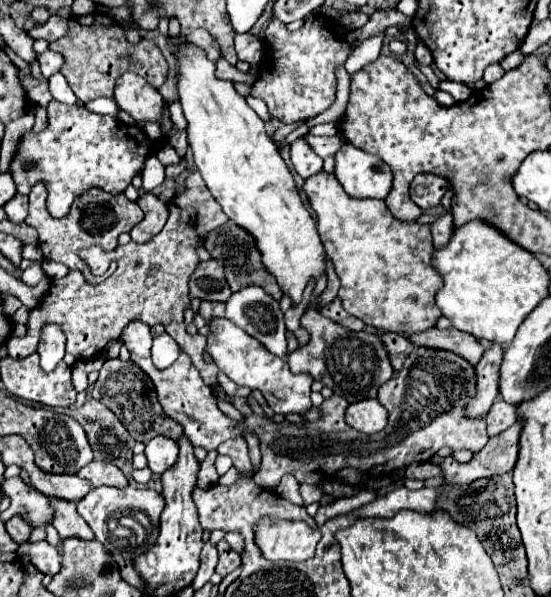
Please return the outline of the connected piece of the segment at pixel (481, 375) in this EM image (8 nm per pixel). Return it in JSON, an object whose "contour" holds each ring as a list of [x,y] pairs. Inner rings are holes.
{"contour":[[[491,344],[491,348],[485,350],[481,362],[475,366],[477,390],[465,408],[467,418],[483,418],[489,412],[489,408],[493,406],[493,402],[499,394],[501,362],[503,362],[503,348],[499,344]]]}

